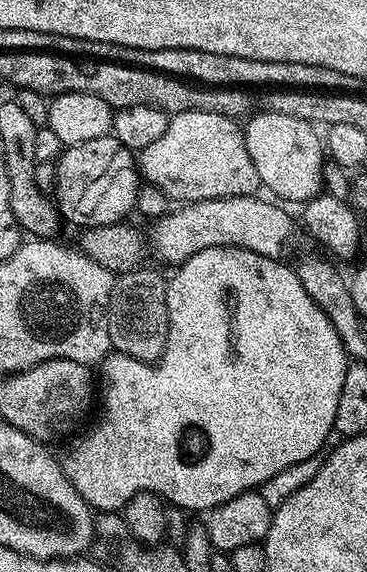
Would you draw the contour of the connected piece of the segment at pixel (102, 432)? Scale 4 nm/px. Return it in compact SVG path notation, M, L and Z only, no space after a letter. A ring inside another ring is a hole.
M217 246L193 254L193 258L174 269L175 277L170 277L167 286L171 325L167 345L158 361L151 363L129 358L116 351L112 351L101 361L103 413L100 414L95 429L80 444L73 445L68 450L67 457L62 457L61 460L63 472L69 478L73 490L81 494L81 498L91 509L100 513L118 513L139 492L152 492L168 505L175 505L187 514L207 514L211 509L229 502L229 498L237 498L237 494L258 489L260 484L269 482L273 474L281 474L281 470L289 470L289 466L297 466L297 462L305 462L305 458L313 458L324 451L323 443L333 436L337 398L341 398L341 386L345 383L349 357L341 338L337 338L337 330L333 330L333 322L329 322L321 306L317 306L317 302L313 302L313 298L305 294L305 286L301 286L298 271L292 265L290 268L289 265L282 264L283 262L273 256L253 254L253 250L233 246Z

